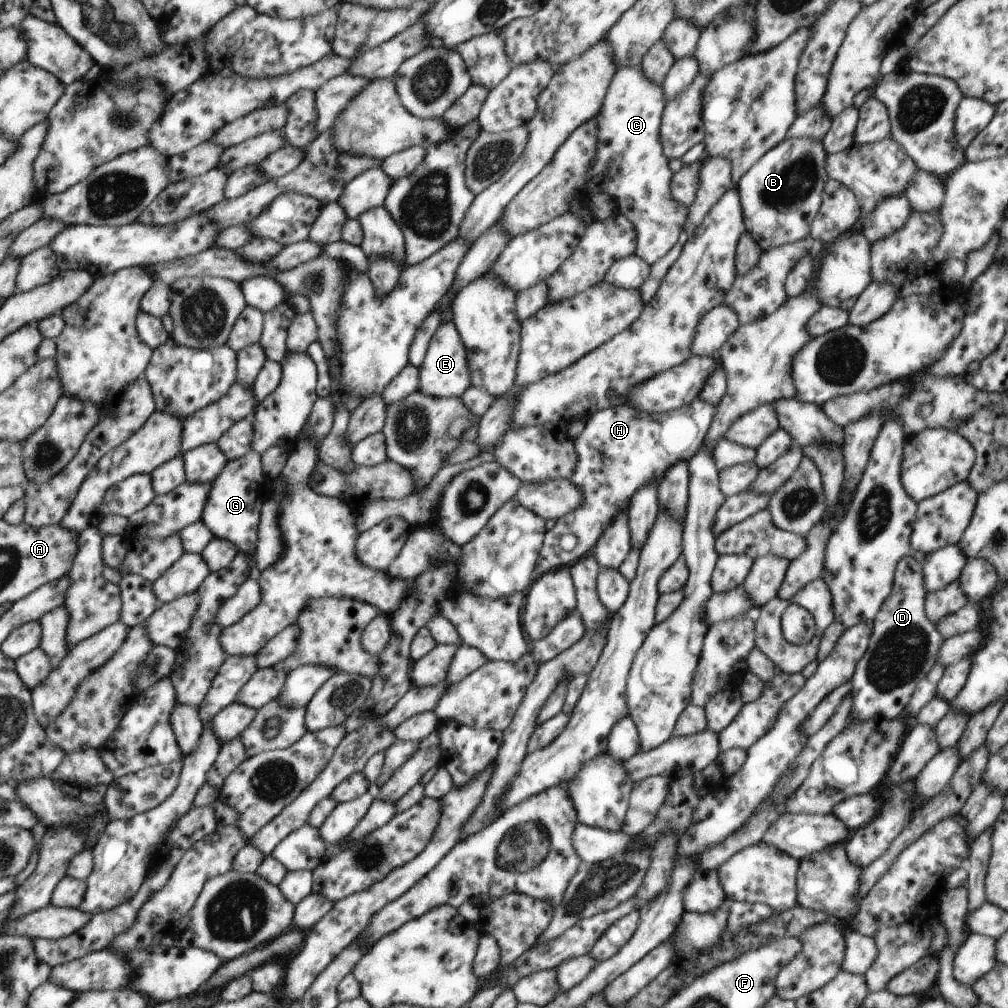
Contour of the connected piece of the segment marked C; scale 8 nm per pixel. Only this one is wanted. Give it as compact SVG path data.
M641 64L635 67L620 67L612 77L603 105L597 116L599 138L597 139L597 153L592 166L591 183L585 190L596 189L609 193L630 220L637 232L637 247L635 254L649 265L664 258L670 249L678 242L680 232L684 226L688 207L678 204L671 196L671 178L673 172L667 163L659 142L659 126L661 116L667 100L663 86L653 83L643 71Z

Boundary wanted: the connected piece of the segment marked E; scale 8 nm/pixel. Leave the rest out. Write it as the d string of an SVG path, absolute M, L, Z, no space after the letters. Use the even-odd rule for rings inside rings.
M442 321L436 329L422 366L419 368L419 390L428 396L461 397L472 386L471 368L462 337L452 321Z

